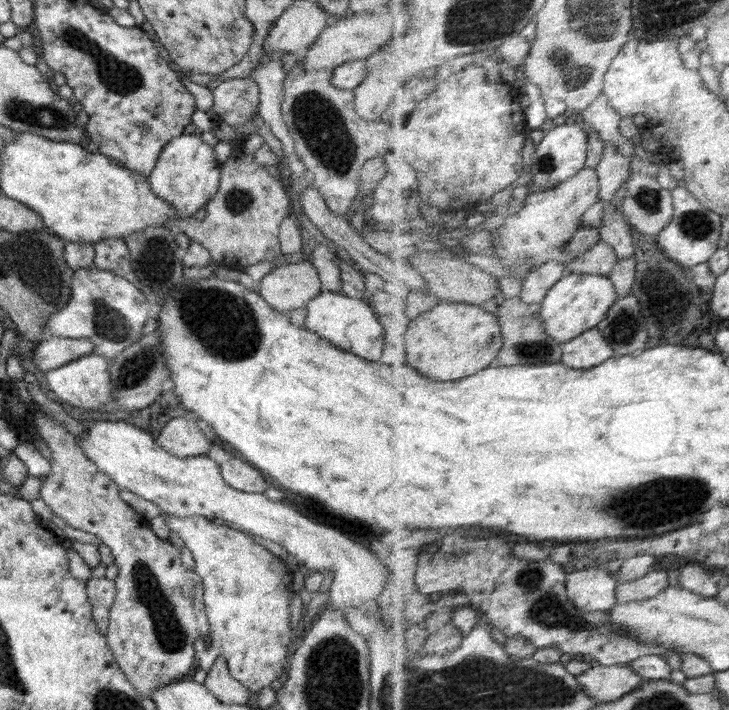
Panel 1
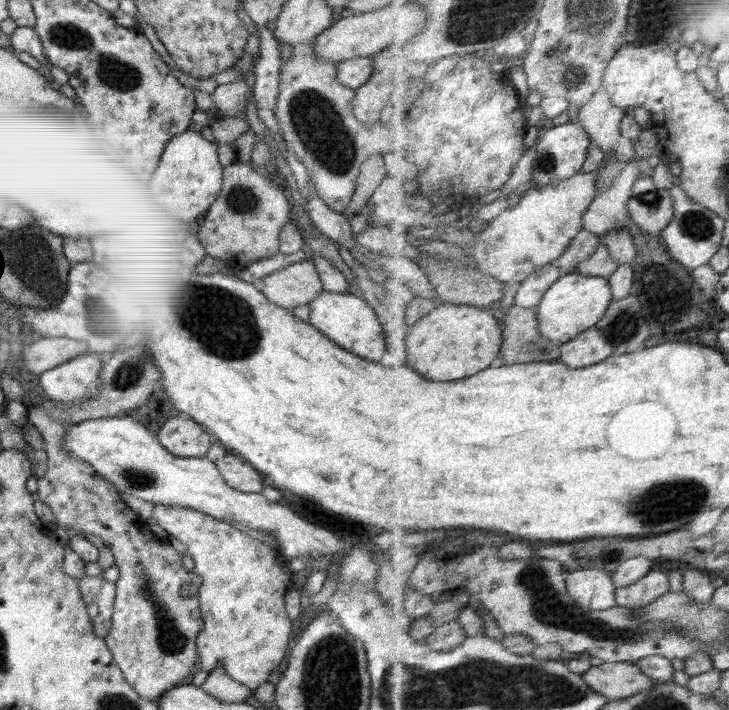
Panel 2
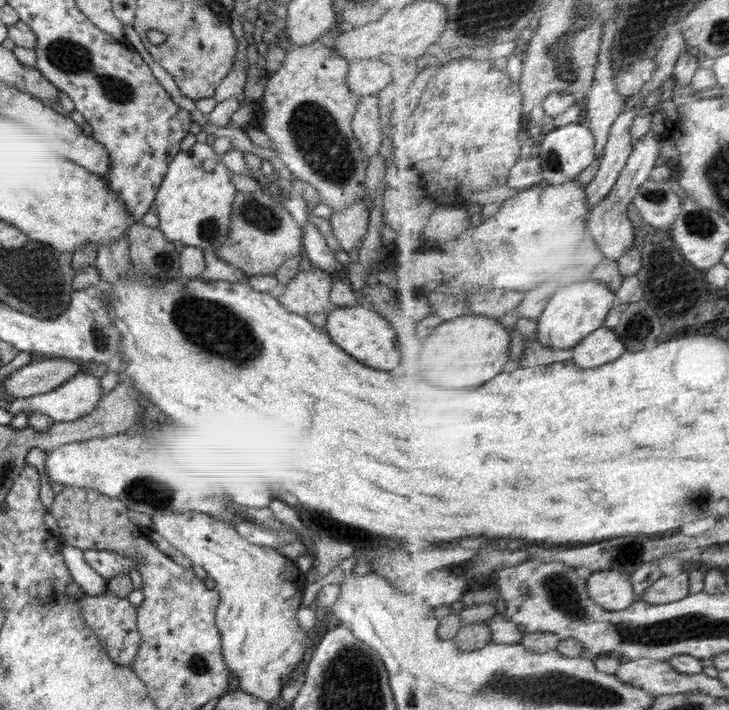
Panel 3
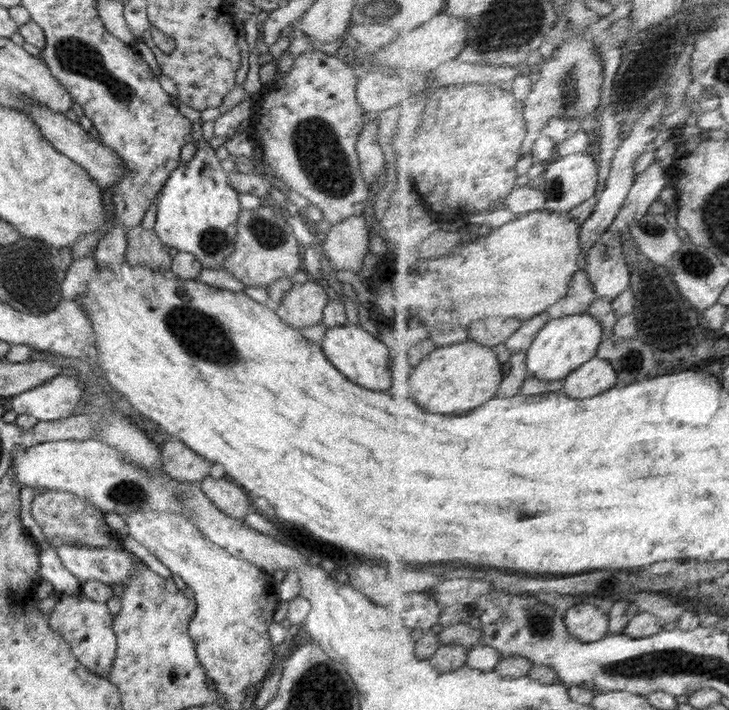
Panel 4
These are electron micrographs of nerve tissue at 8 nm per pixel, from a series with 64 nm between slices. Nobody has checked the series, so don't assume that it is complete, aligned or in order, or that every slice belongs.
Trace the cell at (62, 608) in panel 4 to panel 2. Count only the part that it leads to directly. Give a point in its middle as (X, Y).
(98, 594)

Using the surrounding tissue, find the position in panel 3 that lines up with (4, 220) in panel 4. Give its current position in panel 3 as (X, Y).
(5, 223)

